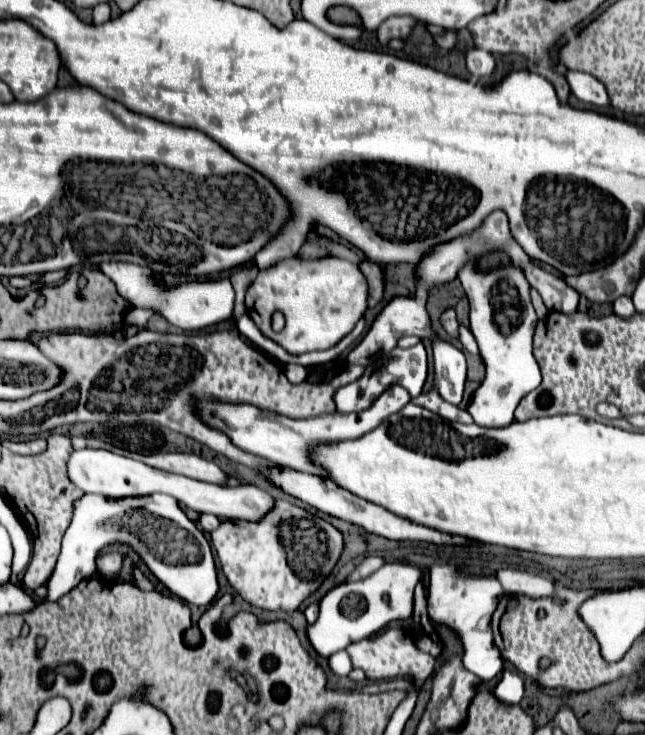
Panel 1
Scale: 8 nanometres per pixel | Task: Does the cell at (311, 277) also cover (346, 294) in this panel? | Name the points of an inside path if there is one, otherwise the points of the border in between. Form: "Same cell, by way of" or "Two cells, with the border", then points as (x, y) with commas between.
Same cell, by way of (331, 280)

